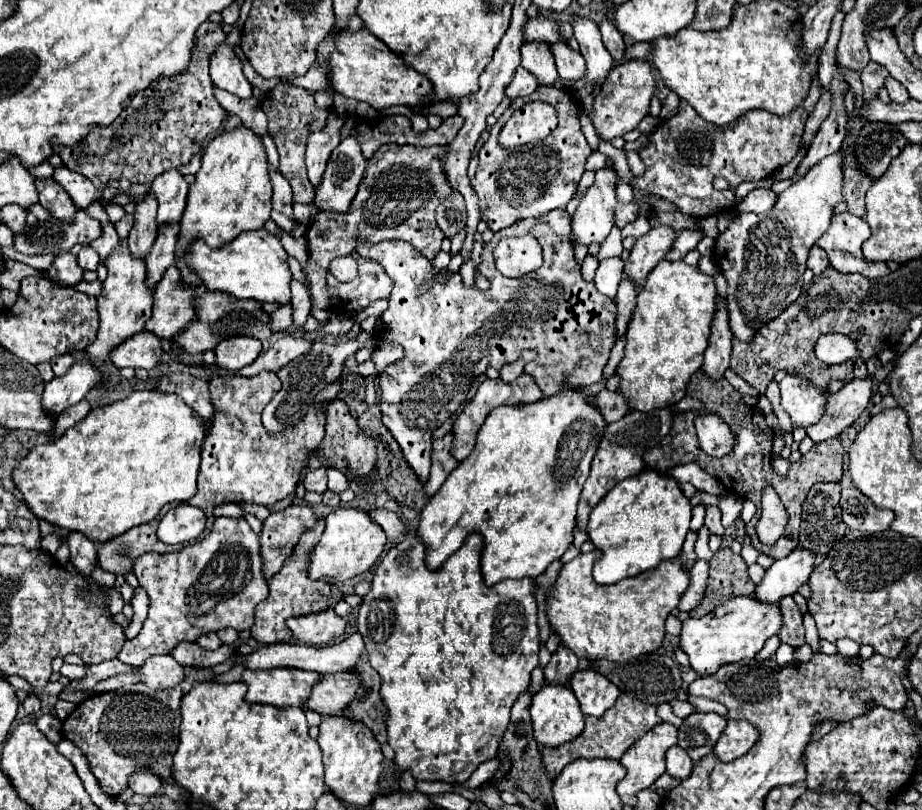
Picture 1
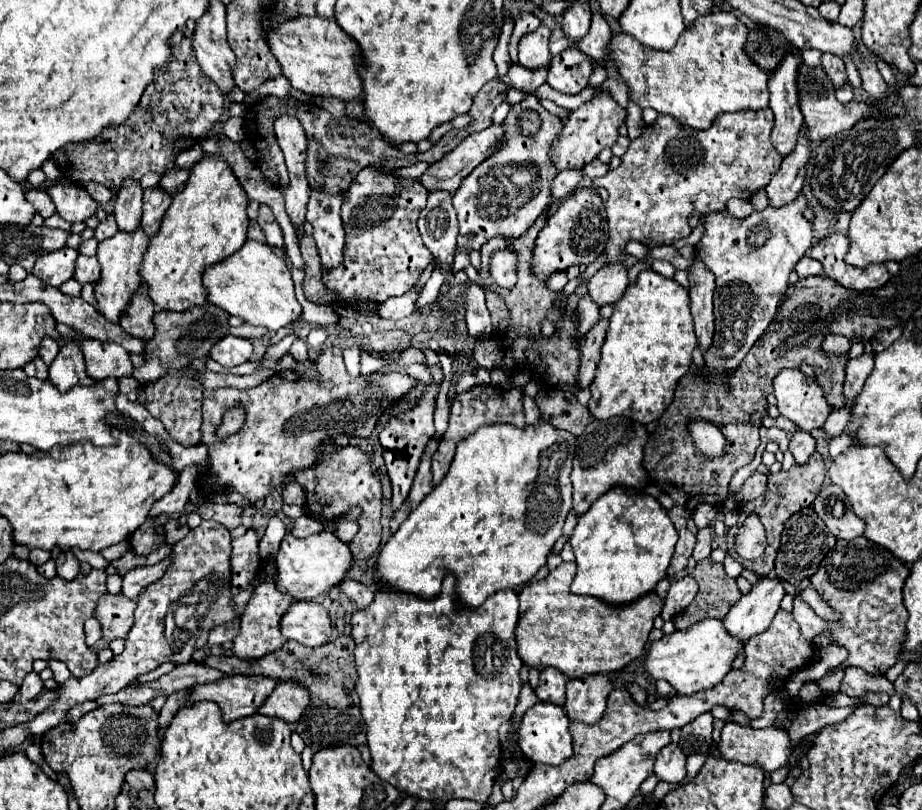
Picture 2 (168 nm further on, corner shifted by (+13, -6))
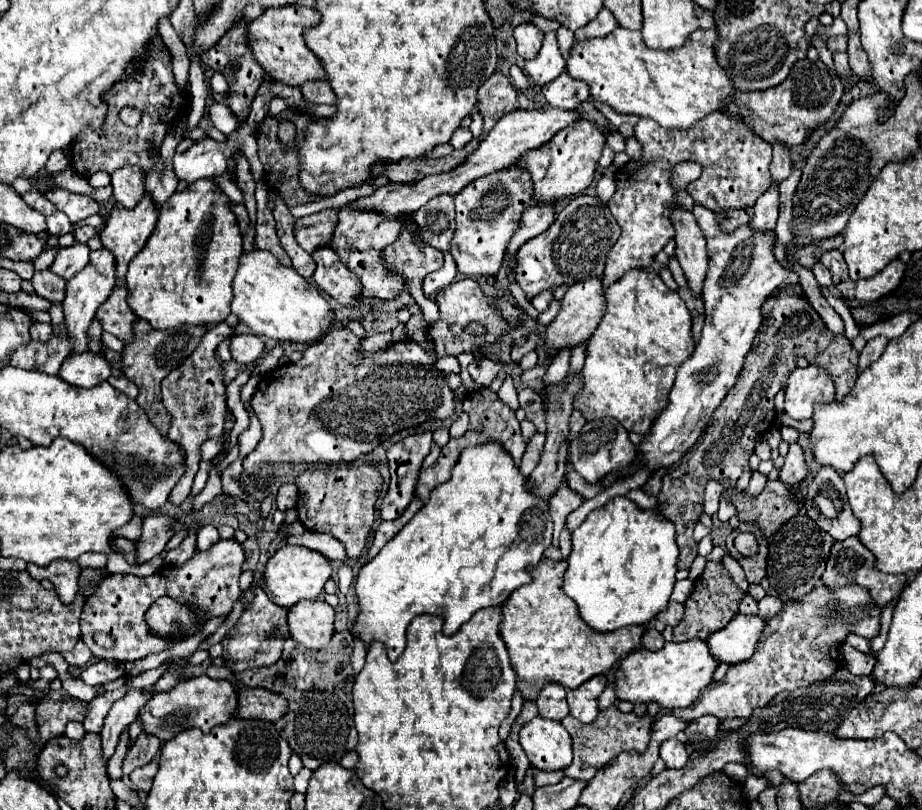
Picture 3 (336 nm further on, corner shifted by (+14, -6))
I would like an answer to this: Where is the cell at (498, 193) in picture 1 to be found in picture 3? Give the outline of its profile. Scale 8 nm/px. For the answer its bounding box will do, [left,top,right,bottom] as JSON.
[452,164,532,277]

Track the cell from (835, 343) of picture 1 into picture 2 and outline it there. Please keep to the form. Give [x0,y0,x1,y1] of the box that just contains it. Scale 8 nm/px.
[823,334,851,354]

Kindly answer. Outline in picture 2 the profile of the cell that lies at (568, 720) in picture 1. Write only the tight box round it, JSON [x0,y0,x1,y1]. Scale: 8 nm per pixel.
[519,702,573,764]

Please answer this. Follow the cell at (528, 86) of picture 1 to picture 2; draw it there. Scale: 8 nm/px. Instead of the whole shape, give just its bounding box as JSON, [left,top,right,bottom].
[507,64,547,92]

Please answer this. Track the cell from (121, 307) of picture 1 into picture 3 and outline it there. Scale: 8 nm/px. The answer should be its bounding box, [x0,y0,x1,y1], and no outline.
[100,196,158,280]

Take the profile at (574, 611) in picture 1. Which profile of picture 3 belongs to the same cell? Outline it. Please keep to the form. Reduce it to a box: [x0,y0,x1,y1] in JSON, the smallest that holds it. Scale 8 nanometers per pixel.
[500,558,646,700]

